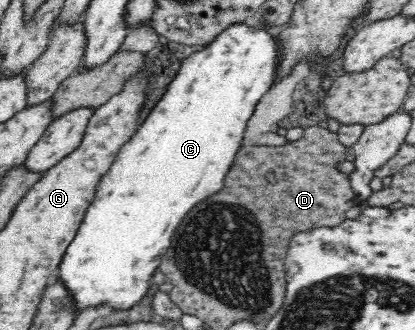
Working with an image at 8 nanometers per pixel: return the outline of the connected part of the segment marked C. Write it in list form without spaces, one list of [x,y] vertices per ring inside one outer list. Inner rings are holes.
[[[261,20],[254,26],[241,21],[229,25],[215,40],[183,58],[165,94],[100,178],[99,190],[94,194],[85,220],[64,254],[57,276],[74,294],[78,312],[99,304],[111,304],[114,310],[129,309],[145,296],[183,217],[197,203],[222,189],[223,181],[242,148],[249,119],[259,100],[277,81],[281,50],[280,36],[271,32],[271,25]]]

